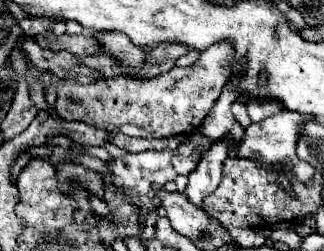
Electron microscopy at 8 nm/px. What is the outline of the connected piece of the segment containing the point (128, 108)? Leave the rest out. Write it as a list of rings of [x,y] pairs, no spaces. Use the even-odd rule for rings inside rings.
[[[222,41],[198,55],[198,61],[190,67],[174,67],[172,71],[152,77],[112,77],[92,83],[60,83],[56,109],[66,121],[84,121],[98,129],[112,133],[124,133],[128,137],[162,139],[182,133],[194,133],[210,113],[212,105],[220,97],[232,63],[232,43]]]

